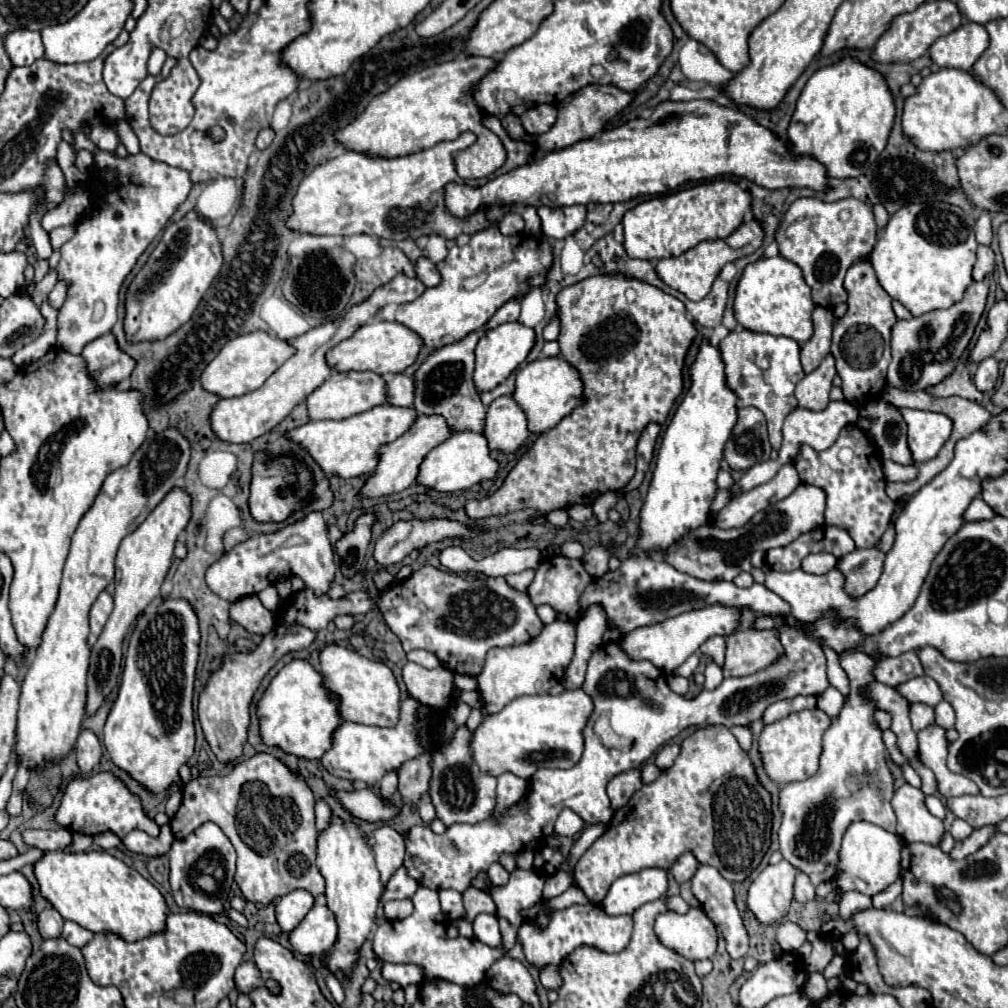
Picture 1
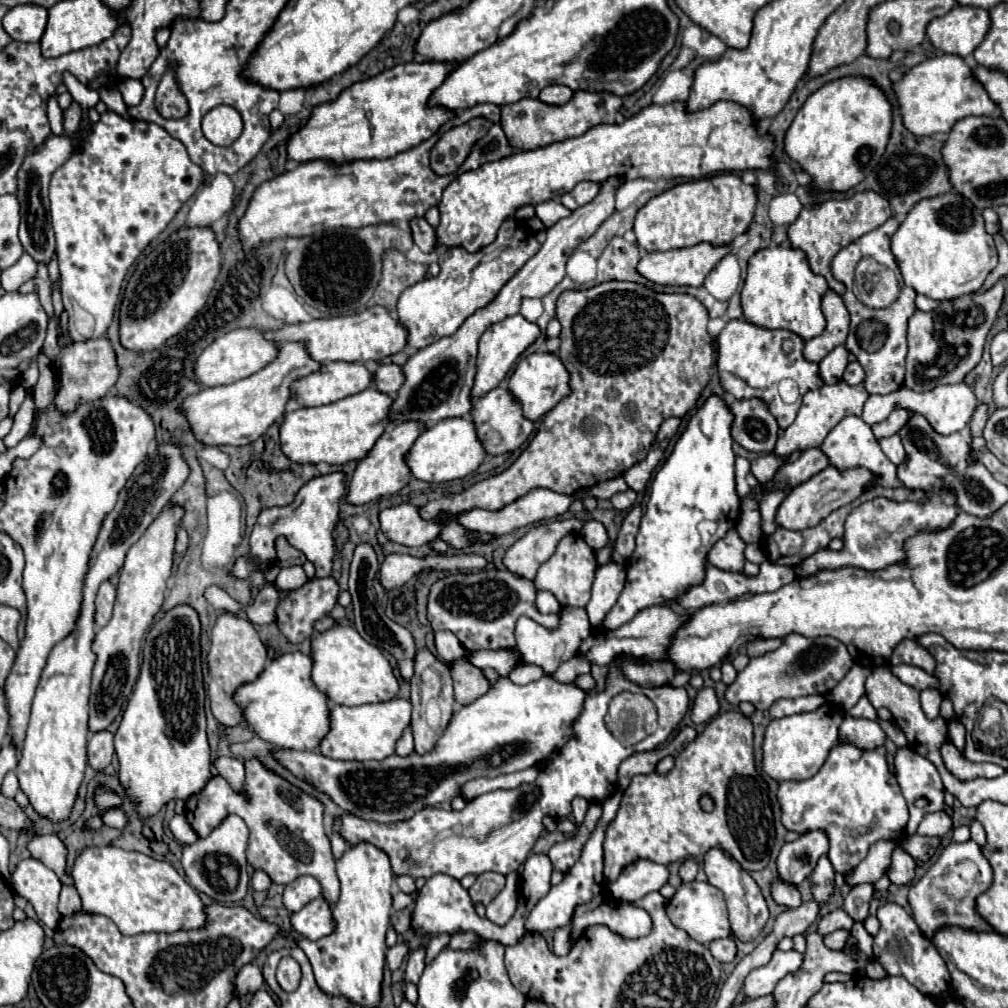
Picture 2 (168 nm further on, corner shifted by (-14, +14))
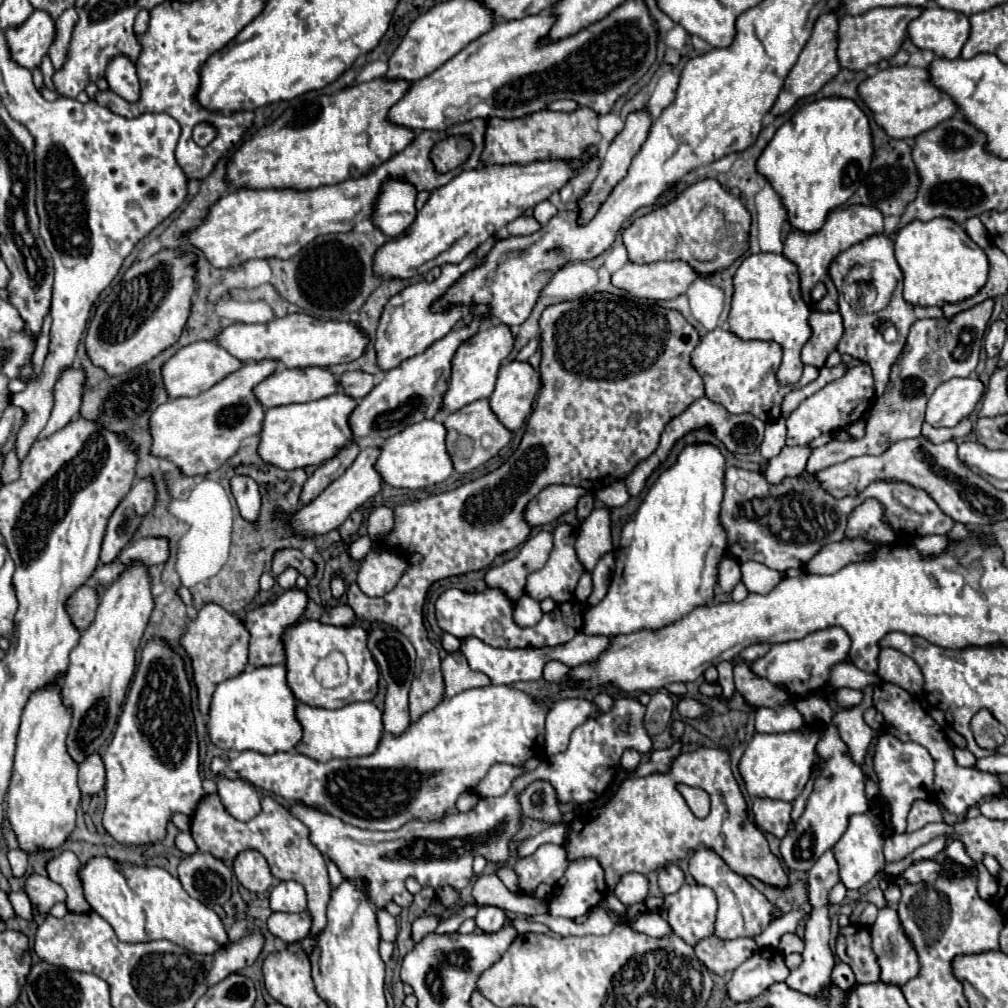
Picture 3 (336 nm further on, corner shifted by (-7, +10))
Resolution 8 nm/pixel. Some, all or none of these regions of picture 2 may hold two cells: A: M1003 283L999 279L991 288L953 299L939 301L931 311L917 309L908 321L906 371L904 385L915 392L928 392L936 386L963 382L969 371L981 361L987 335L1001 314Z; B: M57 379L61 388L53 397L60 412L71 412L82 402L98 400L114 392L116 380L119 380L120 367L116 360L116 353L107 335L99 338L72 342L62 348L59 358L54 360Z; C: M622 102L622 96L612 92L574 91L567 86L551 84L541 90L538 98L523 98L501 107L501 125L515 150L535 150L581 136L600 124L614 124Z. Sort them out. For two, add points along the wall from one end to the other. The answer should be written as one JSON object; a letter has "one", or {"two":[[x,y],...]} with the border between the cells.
{"A":"one","B":"one","C":{"two":[[574,91],[569,99],[560,105],[550,105],[537,99]]}}

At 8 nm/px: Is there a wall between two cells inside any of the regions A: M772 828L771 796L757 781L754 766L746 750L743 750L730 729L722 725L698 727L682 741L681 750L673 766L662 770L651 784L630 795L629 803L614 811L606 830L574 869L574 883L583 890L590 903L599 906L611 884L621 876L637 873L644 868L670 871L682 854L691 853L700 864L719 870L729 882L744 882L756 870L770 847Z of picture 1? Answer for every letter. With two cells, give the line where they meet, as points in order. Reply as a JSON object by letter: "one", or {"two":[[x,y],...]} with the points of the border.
{"A":"one"}

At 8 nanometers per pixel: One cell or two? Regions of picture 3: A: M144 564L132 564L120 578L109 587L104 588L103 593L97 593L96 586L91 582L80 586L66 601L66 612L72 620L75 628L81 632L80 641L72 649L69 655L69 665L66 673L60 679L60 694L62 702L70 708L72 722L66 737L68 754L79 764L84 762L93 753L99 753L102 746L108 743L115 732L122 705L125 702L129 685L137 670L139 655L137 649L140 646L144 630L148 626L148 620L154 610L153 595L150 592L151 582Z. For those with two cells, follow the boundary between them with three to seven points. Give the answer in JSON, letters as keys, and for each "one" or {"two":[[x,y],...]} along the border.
{"A":{"two":[[100,594],[94,617],[81,632]]}}

